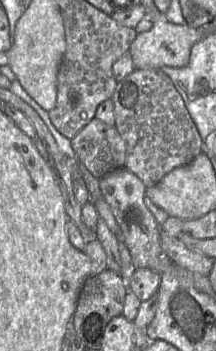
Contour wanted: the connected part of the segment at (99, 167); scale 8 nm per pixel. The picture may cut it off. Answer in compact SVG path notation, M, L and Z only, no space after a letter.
M93 118L71 140L76 160L98 180L125 167L126 146L115 127Z

